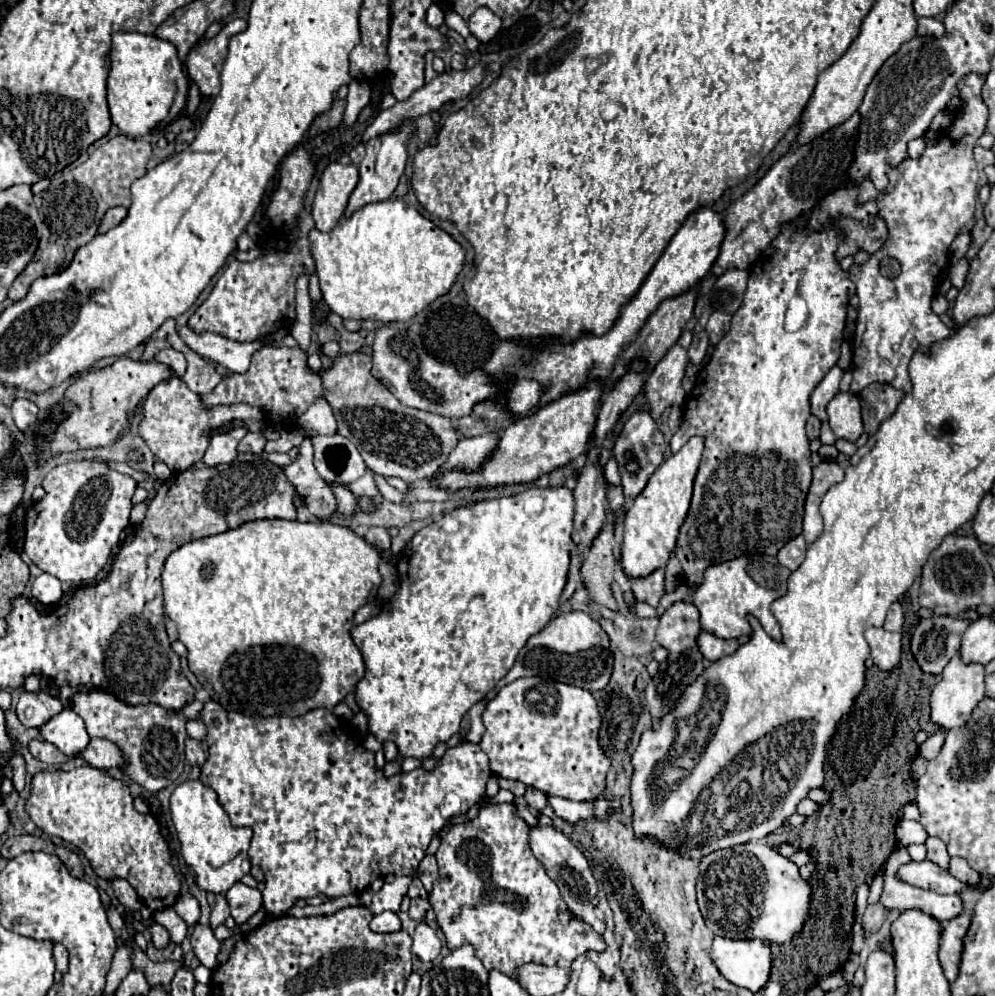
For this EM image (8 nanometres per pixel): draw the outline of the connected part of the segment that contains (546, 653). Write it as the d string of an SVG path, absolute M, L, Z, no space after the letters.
M569 611L553 617L549 625L533 635L519 651L513 669L495 685L495 693L519 677L549 677L567 685L575 685L587 691L601 691L607 687L613 669L613 653L609 649L609 637L601 625L587 613Z

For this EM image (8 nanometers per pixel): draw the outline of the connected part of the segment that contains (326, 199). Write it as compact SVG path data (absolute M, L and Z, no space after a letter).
M329 163L321 175L319 189L313 199L313 219L319 231L331 231L345 213L349 195L359 183L359 169L355 165Z

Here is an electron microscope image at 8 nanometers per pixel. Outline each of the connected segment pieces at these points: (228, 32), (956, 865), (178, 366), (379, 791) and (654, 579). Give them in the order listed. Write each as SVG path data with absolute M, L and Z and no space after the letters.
M233 19L213 39L203 41L203 45L195 45L189 51L185 67L203 97L215 97L219 93L219 69L227 57L227 43L233 35L239 35L245 29L245 19Z
M951 857L951 861L949 861L949 873L955 877L955 879L959 879L959 881L963 881L963 883L969 883L971 887L977 887L979 885L979 873L975 873L969 865L967 865L967 861L963 861L961 857Z
M171 347L161 349L161 351L155 355L155 361L157 361L157 363L163 363L163 365L167 365L167 367L171 367L179 377L183 377L185 367L187 367L183 353L179 353L179 351L171 349Z
M209 701L203 707L201 721L207 725L207 745L209 745L209 757L207 757L205 765L201 767L201 781L217 793L217 799L219 799L221 807L227 811L233 825L249 825L253 829L249 857L251 857L253 865L259 865L259 867L263 865L261 867L265 873L263 905L265 905L265 913L269 919L285 915L299 899L311 899L317 895L327 895L331 899L339 897L339 895L351 895L351 893L359 895L377 877L385 877L389 873L393 873L397 877L413 875L415 867L425 857L425 851L427 851L431 839L437 835L437 831L441 831L441 827L445 825L445 821L449 817L463 815L475 803L479 803L485 797L487 779L491 777L489 757L479 749L479 745L463 741L457 747L447 749L447 753L439 759L439 767L435 771L423 771L419 767L411 773L397 773L395 777L387 779L387 777L383 777L383 773L379 769L375 769L375 755L361 747L351 725L347 727L329 709L315 709L311 713L305 713L303 717L243 717L241 713L227 713L219 703Z
M657 569L647 577L637 577L637 579L629 577L629 581L631 581L631 591L637 601L657 607L659 599L665 595L665 571L663 569Z

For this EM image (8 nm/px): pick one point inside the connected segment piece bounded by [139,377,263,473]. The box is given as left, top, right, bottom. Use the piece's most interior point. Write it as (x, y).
(174, 426)

